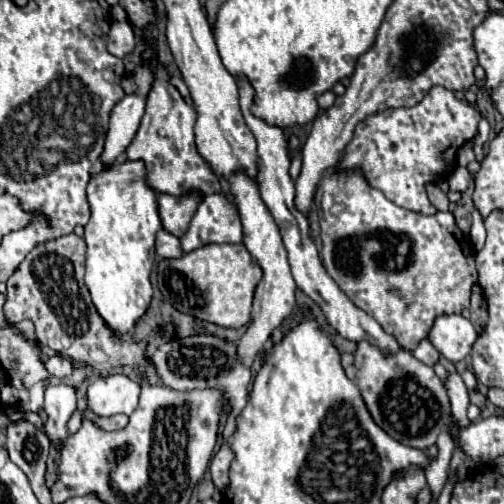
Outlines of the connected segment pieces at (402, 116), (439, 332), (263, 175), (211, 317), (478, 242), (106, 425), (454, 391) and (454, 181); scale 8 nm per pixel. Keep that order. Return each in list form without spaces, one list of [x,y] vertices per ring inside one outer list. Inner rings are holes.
[[[437,86],[411,108],[393,108],[361,120],[339,166],[343,170],[361,168],[369,184],[381,190],[393,204],[433,214],[437,210],[425,194],[425,184],[433,182],[437,176],[447,176],[455,168],[455,162],[447,160],[443,152],[447,148],[457,150],[467,140],[475,138],[479,120],[481,114],[473,104],[457,98],[455,92]]]
[[[461,314],[439,316],[429,332],[429,342],[451,362],[465,360],[477,340],[473,324]]]
[[[237,78],[237,86],[239,86],[239,104],[241,104],[241,112],[243,112],[243,118],[249,126],[249,130],[253,132],[255,140],[257,140],[257,184],[259,184],[259,192],[261,192],[261,198],[265,200],[267,208],[271,210],[279,230],[281,230],[281,236],[283,236],[283,244],[287,248],[287,254],[289,254],[289,264],[291,264],[291,272],[293,272],[293,278],[297,282],[297,286],[309,296],[313,298],[327,322],[343,336],[343,338],[349,338],[353,342],[359,342],[359,340],[369,340],[371,344],[379,346],[381,350],[385,352],[397,352],[397,348],[401,348],[397,344],[397,340],[393,340],[393,336],[385,334],[385,330],[377,324],[375,318],[371,318],[369,314],[365,314],[363,310],[359,310],[335,284],[335,280],[325,272],[323,264],[321,264],[321,258],[319,258],[319,252],[309,236],[309,222],[305,216],[301,216],[301,212],[297,212],[293,208],[293,192],[295,192],[295,184],[293,180],[289,178],[289,152],[287,152],[287,140],[285,140],[285,130],[279,128],[279,126],[271,126],[267,124],[265,120],[257,118],[251,114],[251,104],[253,104],[253,86],[249,84],[247,78]]]
[[[205,244],[193,252],[183,254],[181,258],[165,258],[157,264],[157,288],[173,308],[227,328],[241,328],[251,320],[251,300],[259,280],[261,266],[253,260],[243,244]]]
[[[473,210],[471,212],[471,244],[475,250],[481,250],[483,244],[485,244],[485,228],[483,228],[483,218],[481,218],[481,212],[479,210]]]
[[[115,414],[115,416],[97,416],[97,420],[91,420],[91,422],[97,422],[97,426],[103,428],[103,430],[121,430],[121,428],[127,426],[129,416],[125,416],[125,414]]]
[[[449,372],[447,374],[447,396],[451,400],[451,408],[453,408],[453,416],[457,418],[459,424],[469,424],[467,418],[467,406],[469,406],[469,390],[463,384],[463,378],[459,372]]]
[[[463,166],[449,174],[449,186],[451,186],[451,190],[465,192],[467,186],[469,186],[469,182],[471,182],[471,180],[469,180],[469,172],[467,172]]]

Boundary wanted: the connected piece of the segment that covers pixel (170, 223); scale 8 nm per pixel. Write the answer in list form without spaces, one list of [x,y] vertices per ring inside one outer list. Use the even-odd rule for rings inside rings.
[[[189,192],[183,196],[171,196],[171,194],[159,194],[159,216],[163,222],[163,228],[175,236],[183,236],[191,222],[191,210],[195,212],[201,202],[199,192]]]

